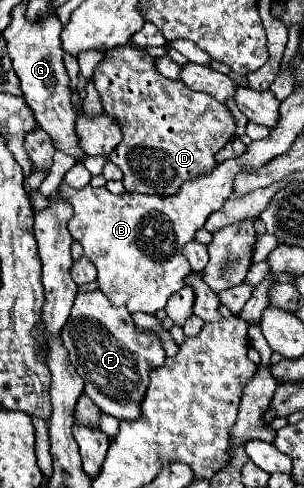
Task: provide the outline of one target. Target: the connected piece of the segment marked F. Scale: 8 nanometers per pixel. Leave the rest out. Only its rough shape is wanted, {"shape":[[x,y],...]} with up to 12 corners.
{"shape":[[101,291],[63,327],[95,405],[137,419],[161,341]]}

